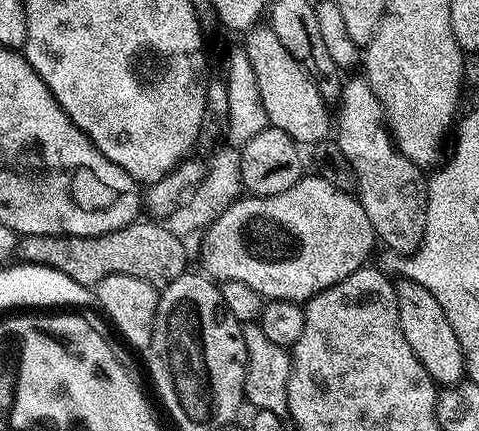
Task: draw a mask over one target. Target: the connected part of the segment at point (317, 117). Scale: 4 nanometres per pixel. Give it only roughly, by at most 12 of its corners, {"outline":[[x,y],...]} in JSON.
{"outline":[[270,25],[241,48],[253,64],[270,125],[294,142],[333,130],[310,69]]}

